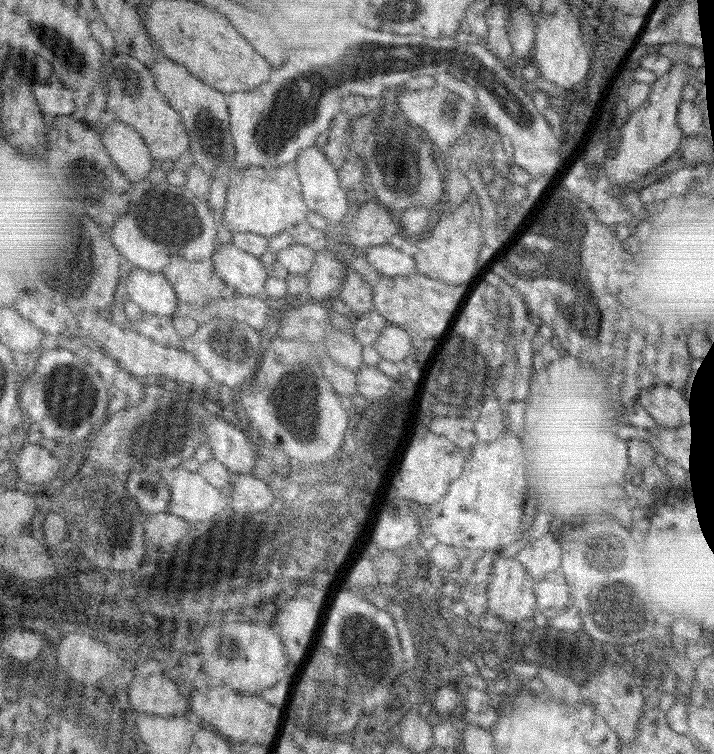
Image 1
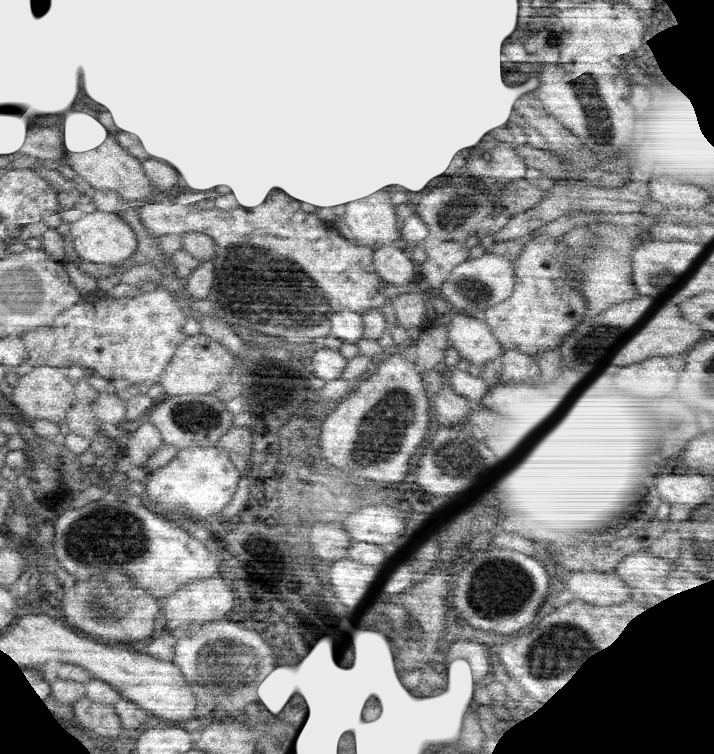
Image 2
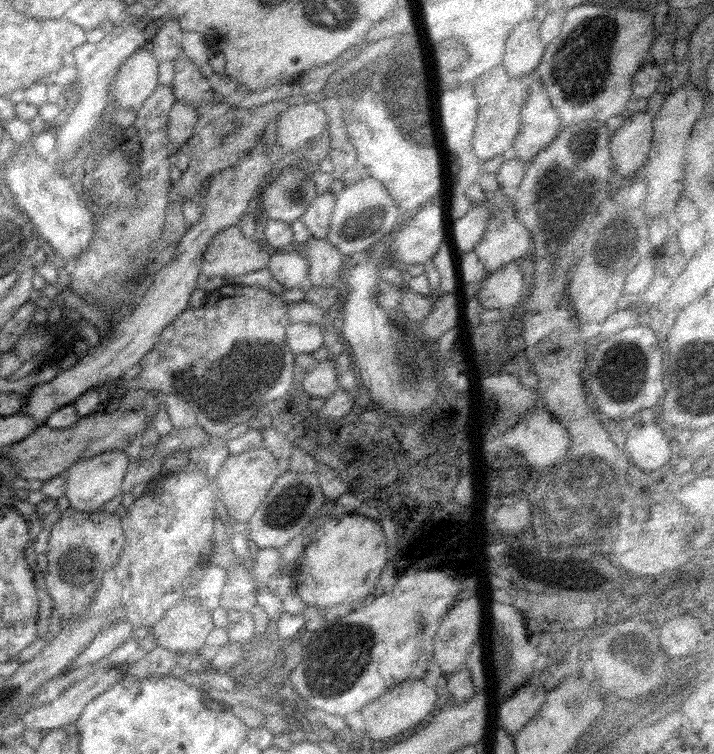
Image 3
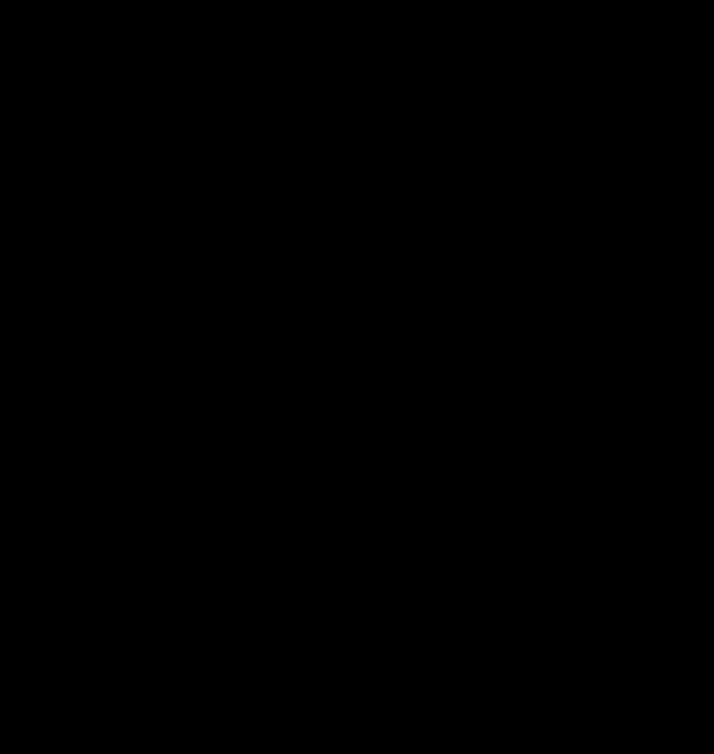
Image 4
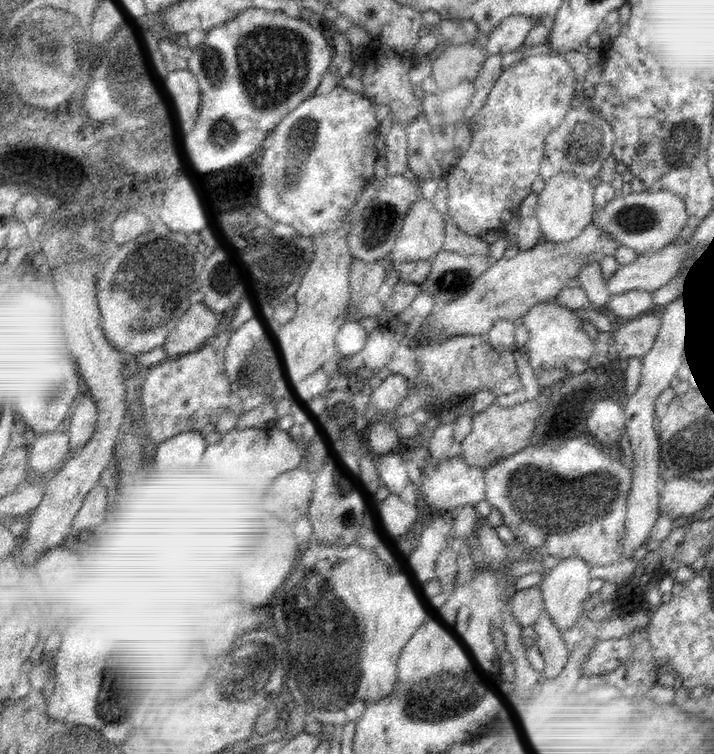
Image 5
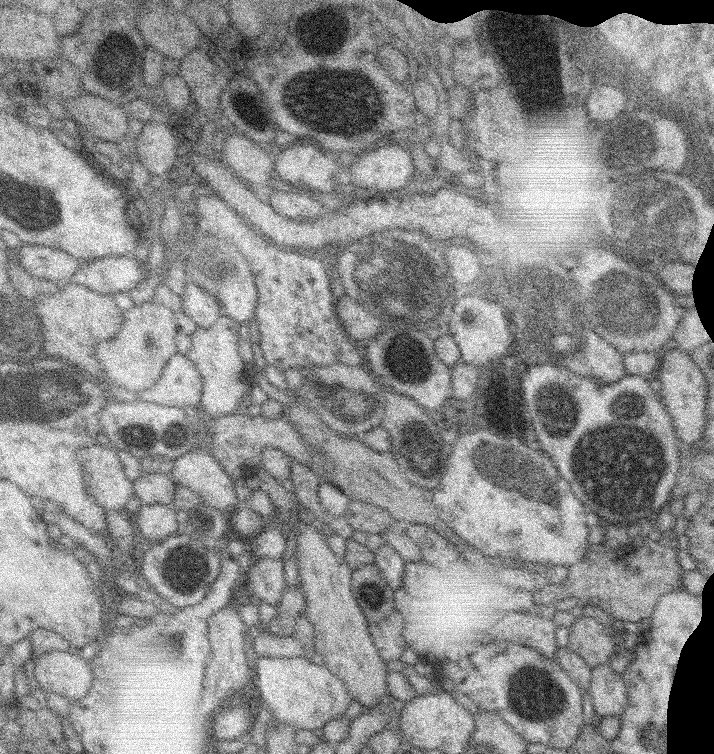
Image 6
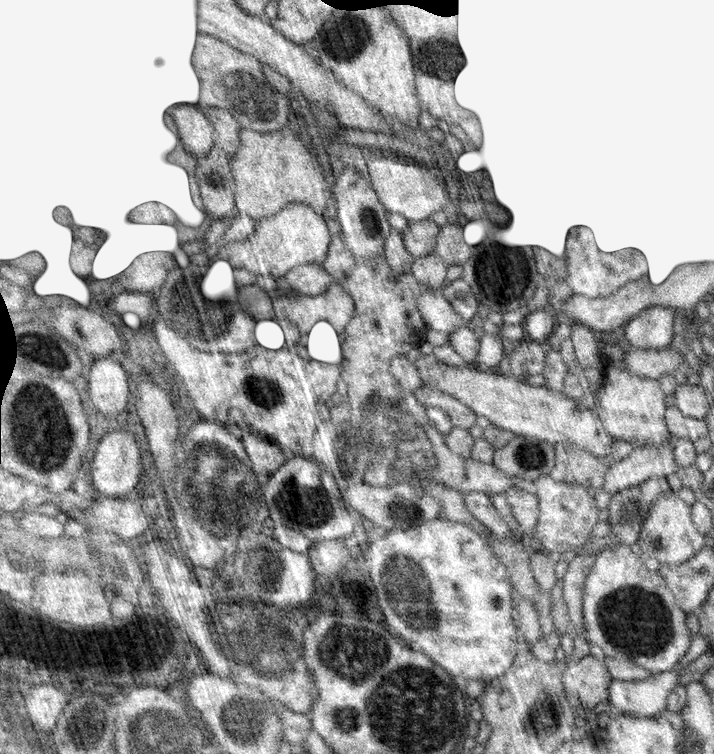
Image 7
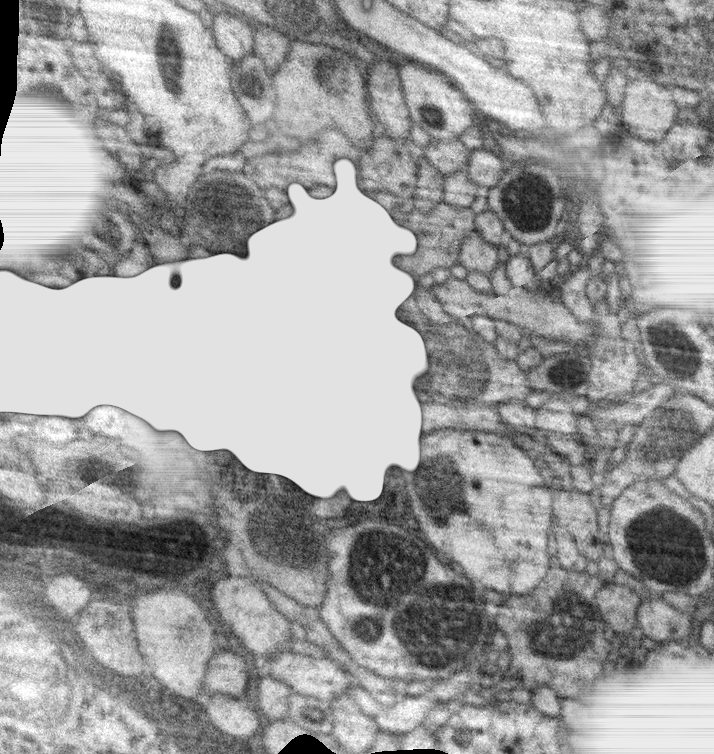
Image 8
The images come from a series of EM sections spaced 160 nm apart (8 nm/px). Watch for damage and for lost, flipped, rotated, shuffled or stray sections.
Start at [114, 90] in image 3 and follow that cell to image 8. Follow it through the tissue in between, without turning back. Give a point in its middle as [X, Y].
[649, 112]

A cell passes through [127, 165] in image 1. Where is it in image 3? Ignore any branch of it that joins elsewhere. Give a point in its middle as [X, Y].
[537, 124]

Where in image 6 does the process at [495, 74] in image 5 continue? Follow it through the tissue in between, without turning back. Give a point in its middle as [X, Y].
[531, 632]

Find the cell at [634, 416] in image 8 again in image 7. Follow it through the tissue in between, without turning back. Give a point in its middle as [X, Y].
[643, 463]

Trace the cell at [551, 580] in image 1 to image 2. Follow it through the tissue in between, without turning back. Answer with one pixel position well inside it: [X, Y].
[7, 350]

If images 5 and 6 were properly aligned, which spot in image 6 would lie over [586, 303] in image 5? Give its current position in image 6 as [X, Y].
[329, 727]

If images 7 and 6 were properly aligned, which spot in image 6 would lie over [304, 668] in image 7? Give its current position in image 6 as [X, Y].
[577, 362]

